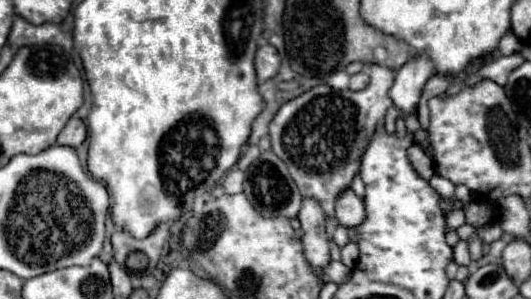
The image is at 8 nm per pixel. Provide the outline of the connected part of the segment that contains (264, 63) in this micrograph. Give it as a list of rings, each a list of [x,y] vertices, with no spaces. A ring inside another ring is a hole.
[[[263,45],[257,49],[255,71],[257,71],[259,81],[267,81],[267,79],[275,77],[279,71],[279,65],[281,65],[281,59],[279,59],[279,53],[273,45]]]

